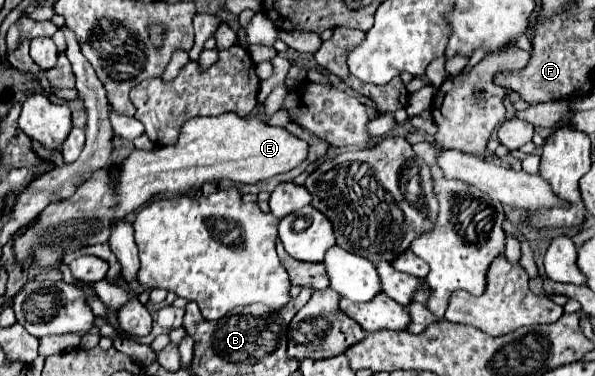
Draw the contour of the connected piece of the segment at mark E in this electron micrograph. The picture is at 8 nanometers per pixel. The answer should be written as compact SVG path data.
M236 113L218 117L194 117L184 123L178 143L172 147L156 147L152 151L134 149L132 155L120 165L118 181L112 181L108 169L96 171L78 191L60 203L48 205L34 227L28 227L22 237L16 239L16 259L22 263L32 255L38 267L58 267L62 257L74 253L86 245L106 243L110 227L118 219L124 219L130 211L142 207L154 195L182 195L192 189L200 189L208 181L230 179L234 183L258 183L274 175L288 173L298 167L308 153L308 143L290 135L282 127L270 127L258 117L240 119Z

